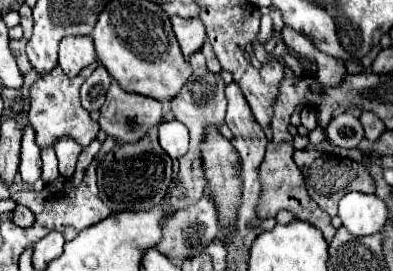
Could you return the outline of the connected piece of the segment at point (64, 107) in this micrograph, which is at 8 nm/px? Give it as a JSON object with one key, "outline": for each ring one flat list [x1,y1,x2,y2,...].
{"outline":[[98,62,86,66,76,78,68,78,60,66,56,66,52,72,40,76,36,84,30,90,30,112,28,112,28,124,36,130,36,142,40,148,52,146,58,136,72,136,80,146,88,146,98,136,98,122,90,118,90,114,80,104,80,86,82,82,96,70]]}

